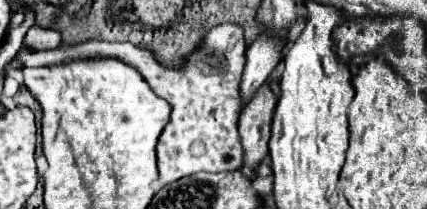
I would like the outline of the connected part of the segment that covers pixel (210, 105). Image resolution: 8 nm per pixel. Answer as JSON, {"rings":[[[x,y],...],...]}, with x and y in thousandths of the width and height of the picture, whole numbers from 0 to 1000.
{"rings":[[[515,110],[473,167],[468,234],[454,234],[426,301],[426,321],[379,311],[351,234],[319,225],[309,206],[244,206],[201,196],[183,215],[145,215],[122,244],[66,254],[52,282],[61,321],[103,321],[150,301],[155,282],[201,282],[201,273],[276,273],[309,321],[319,321],[347,388],[347,407],[379,474],[403,493],[398,589],[370,675],[370,818],[375,876],[393,885],[436,837],[464,818],[515,828],[553,818],[567,799],[571,713],[557,646],[557,560],[567,522],[567,474],[557,464],[557,388],[567,388],[567,330],[576,301],[576,196],[571,139],[548,110]]]}

